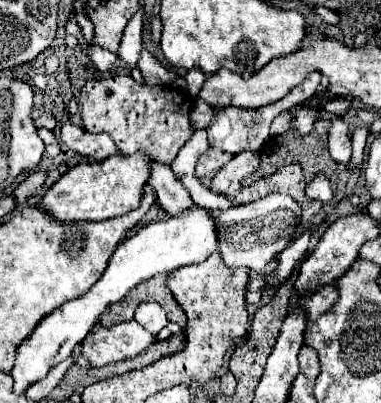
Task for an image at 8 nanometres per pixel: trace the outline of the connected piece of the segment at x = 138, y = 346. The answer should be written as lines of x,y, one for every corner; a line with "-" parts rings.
124,321
110,329
94,327
82,343
82,355
92,367
124,361
148,349
156,337
136,321

